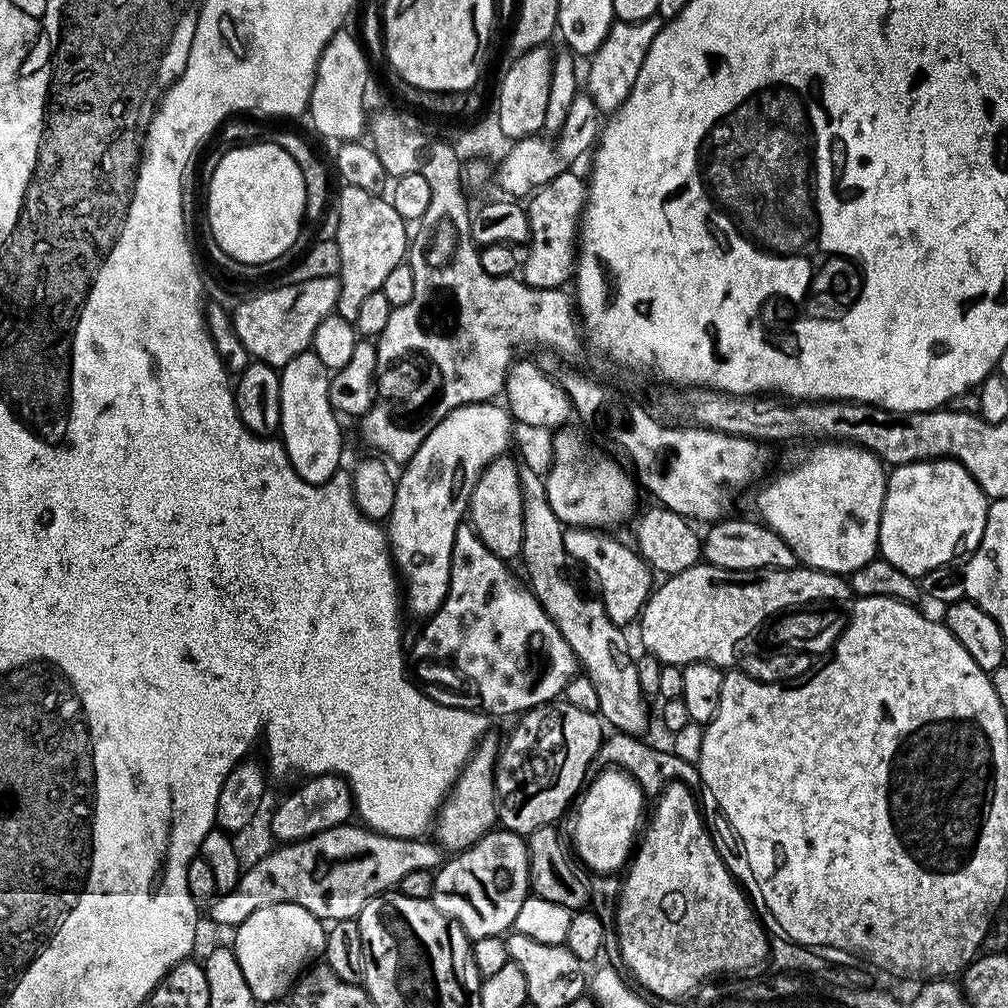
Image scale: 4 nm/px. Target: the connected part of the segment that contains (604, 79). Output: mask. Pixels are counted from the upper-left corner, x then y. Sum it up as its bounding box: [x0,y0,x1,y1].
[586,15,662,114]

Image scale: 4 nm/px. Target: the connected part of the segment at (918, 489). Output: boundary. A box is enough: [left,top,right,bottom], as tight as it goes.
[879,460,989,578]

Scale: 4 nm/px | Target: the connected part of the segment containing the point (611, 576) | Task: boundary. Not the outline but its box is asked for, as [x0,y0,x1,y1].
[564,526,654,629]

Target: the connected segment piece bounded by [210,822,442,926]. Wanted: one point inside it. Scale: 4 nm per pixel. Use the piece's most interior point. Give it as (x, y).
(332, 874)

